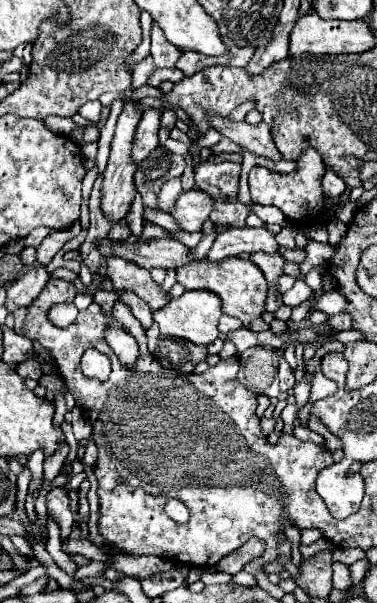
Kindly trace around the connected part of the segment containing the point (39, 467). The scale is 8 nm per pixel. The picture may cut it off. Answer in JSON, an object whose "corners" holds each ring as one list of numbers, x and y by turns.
{"corners":[[36,449,27,462,32,479,40,479,43,476,44,449]]}

